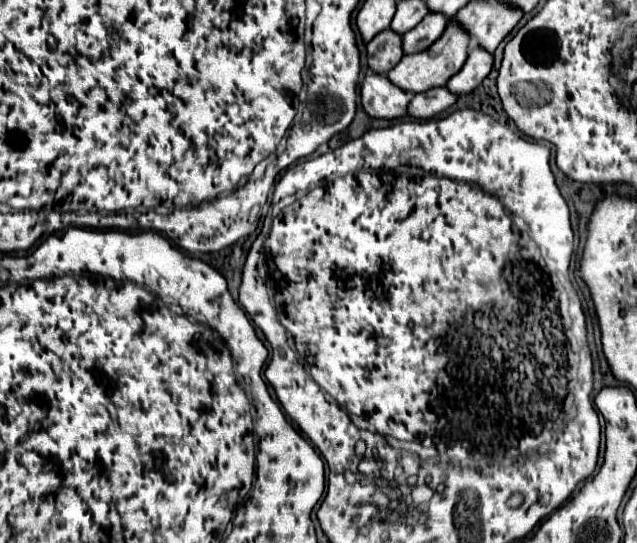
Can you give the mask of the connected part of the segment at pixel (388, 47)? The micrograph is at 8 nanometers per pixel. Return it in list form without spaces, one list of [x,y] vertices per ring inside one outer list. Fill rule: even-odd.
[[[383,30],[367,44],[367,66],[377,74],[387,74],[401,56],[401,36],[391,30]]]

